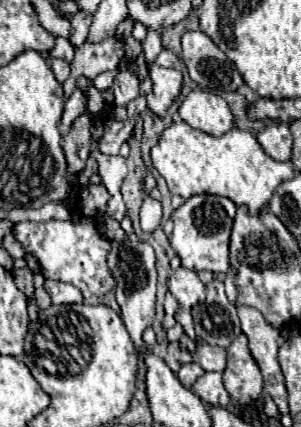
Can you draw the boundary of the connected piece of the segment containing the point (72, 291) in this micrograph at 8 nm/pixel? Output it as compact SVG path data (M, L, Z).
M46 280L44 282L46 292L52 298L52 304L80 304L82 302L82 294L76 286L72 284L64 284L64 282L54 282L54 280Z

